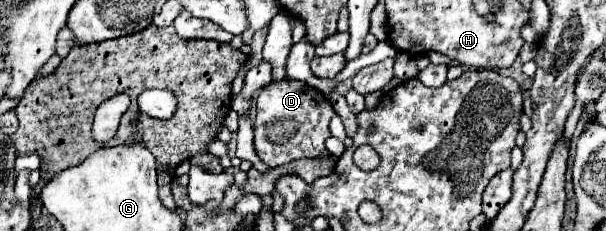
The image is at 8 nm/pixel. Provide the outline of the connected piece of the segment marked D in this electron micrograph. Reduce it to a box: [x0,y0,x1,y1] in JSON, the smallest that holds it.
[254,81,334,167]

